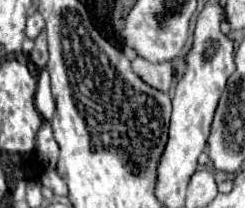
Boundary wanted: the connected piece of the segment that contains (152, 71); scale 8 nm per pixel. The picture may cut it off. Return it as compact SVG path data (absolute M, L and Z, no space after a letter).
M137 57L133 61L133 71L151 87L159 91L169 91L173 81L173 65L169 61L163 63L151 63L143 57Z

